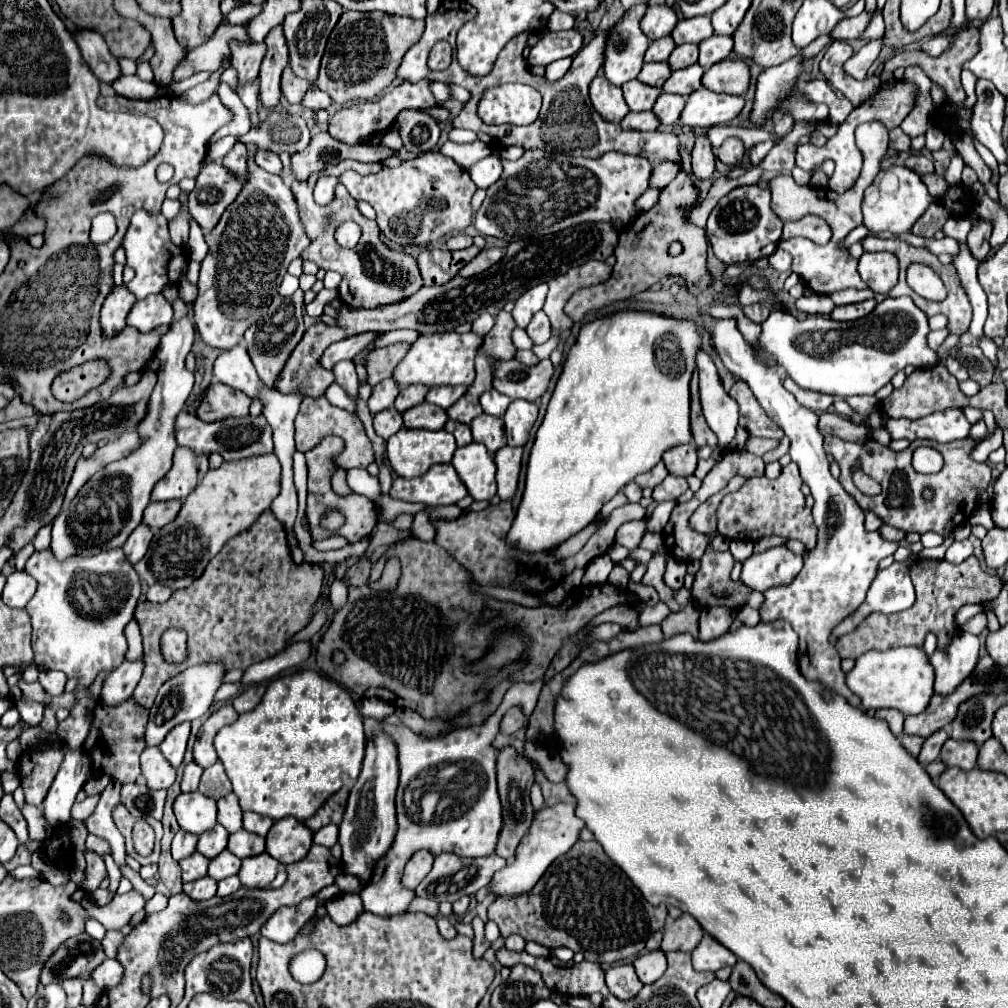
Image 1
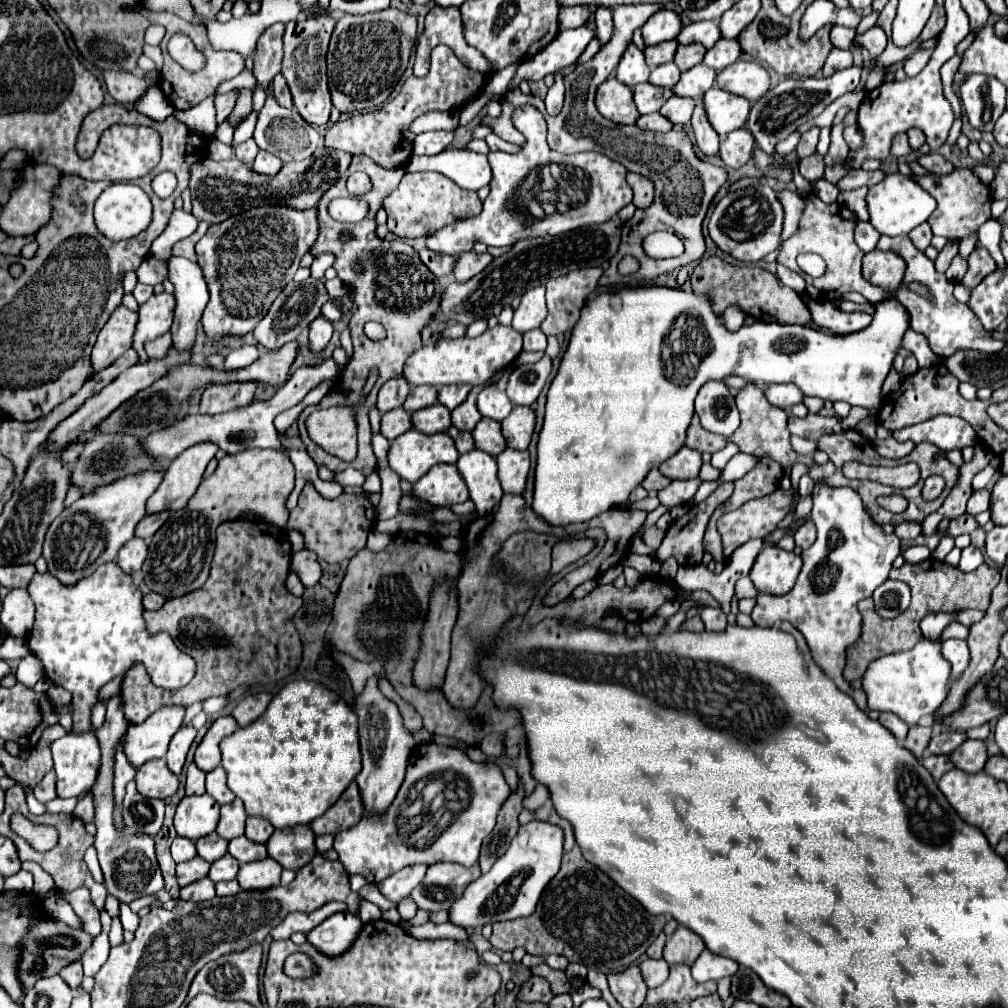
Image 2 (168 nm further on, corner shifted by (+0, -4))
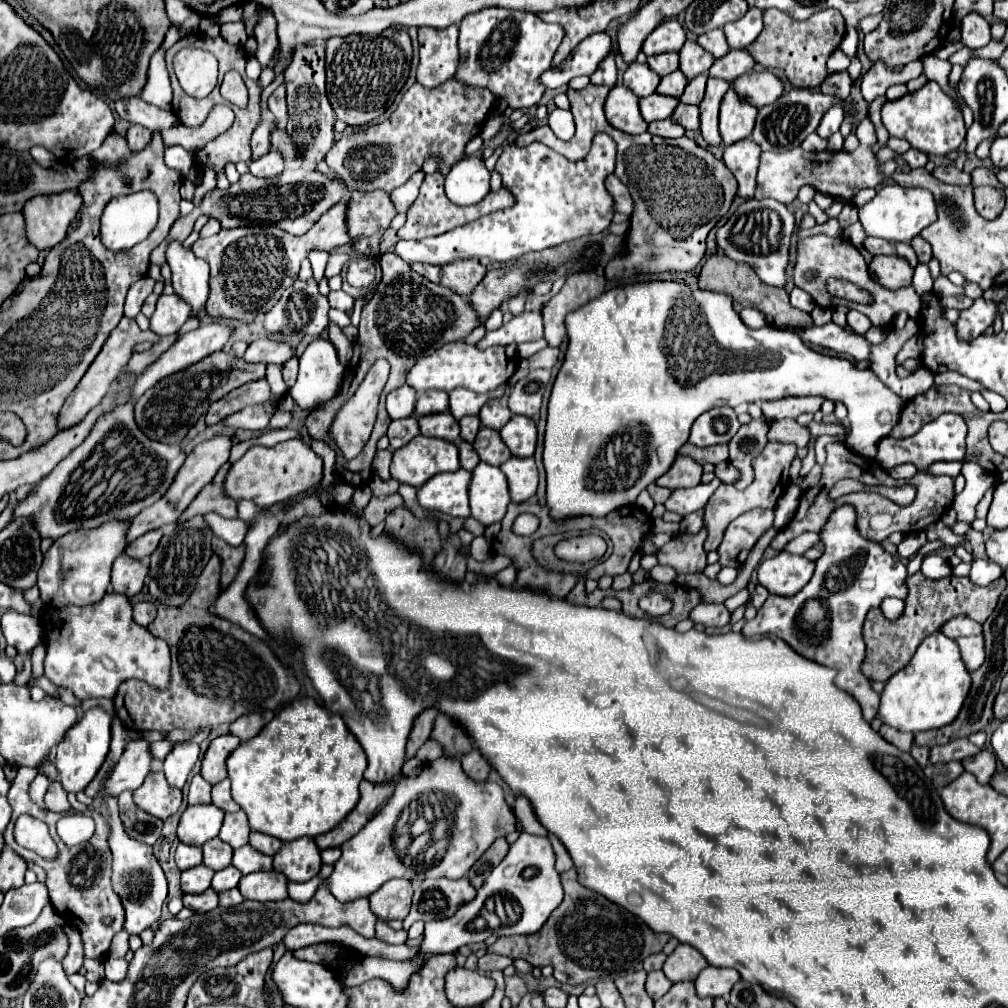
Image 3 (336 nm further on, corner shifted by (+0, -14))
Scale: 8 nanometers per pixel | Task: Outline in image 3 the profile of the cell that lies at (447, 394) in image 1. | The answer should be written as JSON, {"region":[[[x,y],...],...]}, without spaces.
{"region":[[[504,382],[500,388],[492,390],[492,394],[478,394],[478,392],[472,392],[472,390],[466,390],[466,388],[456,388],[450,392],[450,412],[456,420],[460,420],[462,416],[468,416],[468,414],[478,414],[480,408],[492,400],[492,398],[500,398],[506,394],[506,386],[508,382]]]}

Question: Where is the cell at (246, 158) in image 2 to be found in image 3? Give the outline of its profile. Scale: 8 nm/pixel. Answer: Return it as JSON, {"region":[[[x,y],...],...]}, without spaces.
{"region":[[[262,120],[258,126],[256,126],[256,130],[254,130],[254,134],[252,134],[252,156],[256,158],[256,156],[262,156],[264,152],[268,152],[270,148],[272,148],[272,144],[270,144],[270,136],[272,136],[272,132],[274,132],[274,128],[276,128],[276,124],[272,122],[272,120]]]}

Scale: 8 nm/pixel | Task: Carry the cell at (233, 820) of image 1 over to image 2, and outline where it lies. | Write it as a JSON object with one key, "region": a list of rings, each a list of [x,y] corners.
{"region":[[[236,798],[232,804],[226,804],[220,808],[220,822],[216,832],[226,840],[238,838],[244,834],[244,820],[246,820],[244,804],[242,800]]]}

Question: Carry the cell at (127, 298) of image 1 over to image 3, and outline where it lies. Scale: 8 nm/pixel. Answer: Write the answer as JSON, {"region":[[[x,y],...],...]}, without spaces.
{"region":[[[124,316],[124,318],[120,320],[120,324],[118,324],[118,326],[112,330],[112,334],[108,336],[108,340],[106,340],[104,348],[100,350],[100,354],[96,356],[96,360],[90,364],[90,368],[88,368],[88,372],[84,374],[84,378],[80,380],[78,388],[66,398],[66,404],[62,406],[62,412],[60,412],[60,418],[58,418],[58,430],[68,430],[68,428],[76,426],[94,406],[98,406],[98,404],[102,402],[102,398],[110,392],[110,386],[112,386],[112,382],[116,380],[116,376],[120,374],[120,370],[128,364],[128,360],[130,360],[130,356],[132,356],[134,344],[144,342],[144,340],[148,340],[148,342],[158,342],[160,336],[154,334],[152,330],[142,332],[142,330],[138,328],[138,324],[136,324],[134,318],[126,318],[126,316]]]}

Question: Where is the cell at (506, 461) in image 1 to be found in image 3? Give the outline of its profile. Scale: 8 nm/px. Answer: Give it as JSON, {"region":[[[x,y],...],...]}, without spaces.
{"region":[[[512,456],[508,462],[500,466],[500,470],[508,478],[512,502],[524,502],[538,490],[538,468],[534,458],[518,458]]]}

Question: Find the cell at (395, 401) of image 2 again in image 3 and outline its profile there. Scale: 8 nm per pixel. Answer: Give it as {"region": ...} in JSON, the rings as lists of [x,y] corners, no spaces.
{"region":[[[408,384],[396,388],[386,398],[386,410],[388,410],[392,420],[412,416],[414,406],[416,406],[416,390],[412,386],[408,386]]]}

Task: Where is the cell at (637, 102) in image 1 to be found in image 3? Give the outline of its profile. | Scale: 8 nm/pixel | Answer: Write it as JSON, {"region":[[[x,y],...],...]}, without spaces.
{"region":[[[652,94],[646,98],[640,98],[640,112],[646,122],[654,120],[666,120],[672,116],[676,110],[678,100],[672,96],[662,96],[662,94]]]}

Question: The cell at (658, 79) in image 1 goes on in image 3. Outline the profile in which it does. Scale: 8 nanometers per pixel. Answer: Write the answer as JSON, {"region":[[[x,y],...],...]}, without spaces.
{"region":[[[676,70],[676,72],[672,72],[672,74],[668,74],[668,76],[664,76],[660,80],[656,92],[658,94],[666,94],[666,96],[674,96],[674,98],[680,98],[682,92],[684,92],[684,88],[686,88],[686,84],[688,84],[688,80],[682,76],[680,70]]]}

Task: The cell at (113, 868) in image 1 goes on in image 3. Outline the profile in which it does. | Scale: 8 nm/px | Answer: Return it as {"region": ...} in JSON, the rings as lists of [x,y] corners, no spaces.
{"region":[[[108,958],[104,962],[106,968],[106,978],[112,982],[122,982],[126,978],[126,970],[128,970],[128,962],[126,960],[118,960],[118,958]]]}

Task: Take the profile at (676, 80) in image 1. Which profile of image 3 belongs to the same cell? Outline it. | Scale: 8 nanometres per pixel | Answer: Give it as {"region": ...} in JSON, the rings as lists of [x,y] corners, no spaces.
{"region":[[[700,74],[696,78],[692,78],[680,98],[680,102],[684,104],[700,104],[700,100],[704,98],[704,88],[706,88],[706,74]]]}

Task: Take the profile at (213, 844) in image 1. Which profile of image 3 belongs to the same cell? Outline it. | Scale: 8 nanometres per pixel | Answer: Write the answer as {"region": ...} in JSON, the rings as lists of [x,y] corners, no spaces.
{"region":[[[220,838],[208,840],[202,846],[202,850],[204,850],[204,864],[212,870],[222,870],[222,868],[230,866],[230,862],[232,862],[234,850],[226,842],[222,842]]]}

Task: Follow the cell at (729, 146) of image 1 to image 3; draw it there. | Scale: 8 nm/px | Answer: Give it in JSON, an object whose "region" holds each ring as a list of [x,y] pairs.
{"region":[[[750,138],[734,142],[724,150],[724,162],[738,180],[738,196],[744,200],[754,198],[760,152],[762,152],[760,146]]]}

